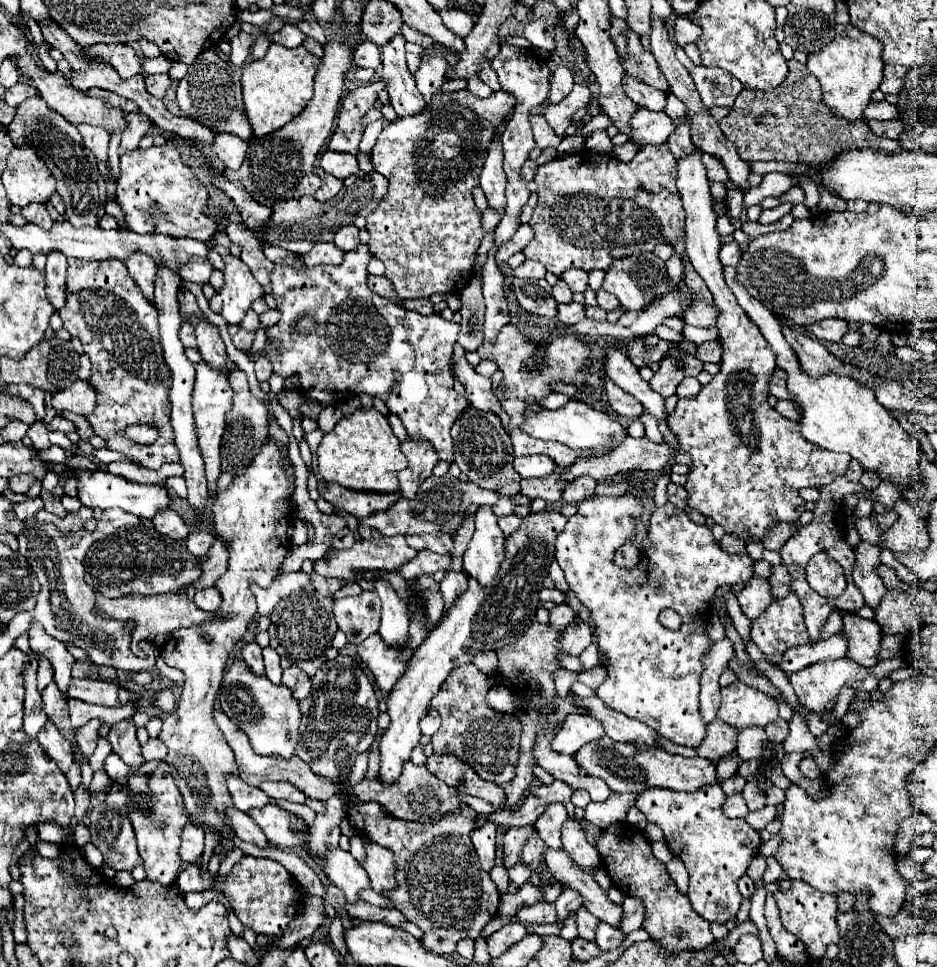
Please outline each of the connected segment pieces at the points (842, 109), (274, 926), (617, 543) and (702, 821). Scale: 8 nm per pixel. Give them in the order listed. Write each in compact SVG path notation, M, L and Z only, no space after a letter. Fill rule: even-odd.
M851 23L835 27L835 39L825 45L819 53L809 55L807 69L821 83L823 103L837 115L847 121L863 117L863 109L871 101L871 93L879 87L883 79L883 61L881 61L881 41L869 37L867 33L855 29Z
M243 855L239 863L233 865L231 873L227 877L213 877L207 869L203 869L199 863L187 865L181 875L177 877L177 885L181 893L189 891L209 891L217 887L227 899L231 899L231 905L239 917L239 921L253 929L257 935L265 933L269 937L281 937L283 929L289 925L289 921L295 917L299 905L303 903L303 893L295 885L297 881L293 875L277 861L271 859L257 859L251 855Z
M635 495L623 497L589 497L579 503L579 511L569 517L565 531L557 537L557 563L561 565L569 589L577 595L577 599L589 609L591 617L587 625L591 627L593 641L599 647L599 653L609 657L607 671L609 677L601 683L595 695L611 709L621 711L629 717L651 725L659 735L665 739L695 747L705 737L707 725L699 717L699 679L703 673L703 653L713 645L705 631L705 617L703 613L709 611L709 601L717 587L721 585L735 585L739 581L749 581L753 571L753 559L745 555L727 555L721 546L713 539L713 533L707 525L697 525L687 517L683 509L675 509L675 505L665 503L663 507L655 507L651 517L651 529L647 539L643 541L643 553L639 557L639 565L635 569L619 569L613 563L615 551L633 537L635 523L641 517L641 501ZM623 573L635 573L629 577L629 583L623 583ZM637 573L675 573L675 575L659 575L651 577L651 583L645 583L645 577L637 577ZM661 607L671 607L683 617L683 625L677 631L669 631L659 623Z
M703 785L695 793L675 793L671 789L645 789L637 795L635 807L663 829L671 853L681 859L689 871L689 901L697 915L707 921L727 923L739 911L743 901L737 881L745 875L747 865L759 853L759 833L745 819L729 819L723 815L725 793L719 785Z

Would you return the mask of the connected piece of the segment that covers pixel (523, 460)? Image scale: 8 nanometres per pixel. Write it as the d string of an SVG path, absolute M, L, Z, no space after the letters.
M531 455L531 457L515 457L513 461L515 471L523 477L545 477L555 469L555 463L545 455Z

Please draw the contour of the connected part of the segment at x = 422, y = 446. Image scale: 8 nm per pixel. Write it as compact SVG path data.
M411 437L401 443L401 451L409 459L409 467L399 471L399 491L401 497L411 499L437 465L437 453L427 441L413 441Z

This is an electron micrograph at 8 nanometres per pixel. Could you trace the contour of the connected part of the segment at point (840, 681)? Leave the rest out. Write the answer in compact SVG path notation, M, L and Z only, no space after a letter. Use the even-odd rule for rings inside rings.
M843 657L839 661L819 661L819 663L813 663L797 673L791 673L789 675L789 683L793 685L795 689L795 695L799 699L799 703L803 707L807 707L809 711L815 711L815 713L821 713L823 709L827 709L829 705L835 705L837 703L837 693L841 687L853 687L855 691L877 691L877 685L879 685L879 679L887 677L891 671L903 667L903 659L901 657L893 657L893 659L885 659L885 661L879 661L875 667L861 667L857 663L853 663L851 659Z

